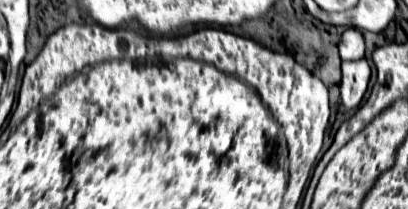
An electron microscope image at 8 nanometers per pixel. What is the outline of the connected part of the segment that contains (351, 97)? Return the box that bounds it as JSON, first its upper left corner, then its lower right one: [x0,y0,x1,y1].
[341,59,369,109]

